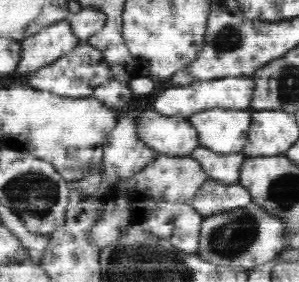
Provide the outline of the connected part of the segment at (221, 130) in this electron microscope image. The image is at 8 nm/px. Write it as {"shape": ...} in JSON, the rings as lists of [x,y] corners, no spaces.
{"shape":[[[208,108],[187,118],[199,136],[199,146],[212,152],[240,152],[248,144],[251,109]]]}

